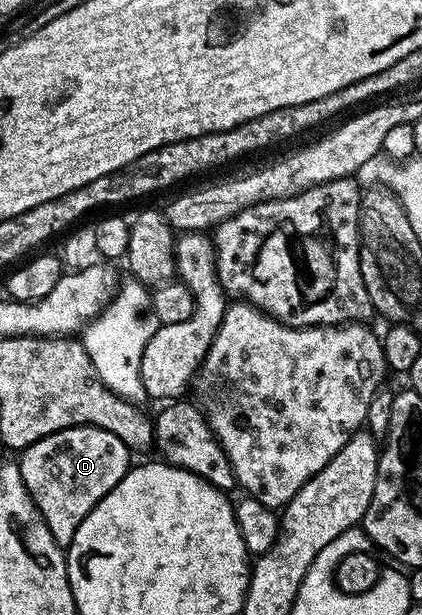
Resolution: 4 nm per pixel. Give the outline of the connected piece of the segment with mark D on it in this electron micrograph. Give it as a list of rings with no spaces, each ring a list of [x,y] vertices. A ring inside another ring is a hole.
[[[71,426],[19,451],[22,480],[60,547],[67,548],[71,544],[74,532],[78,532],[78,524],[82,524],[102,496],[109,494],[122,476],[128,474],[128,457],[128,446],[122,444],[114,432],[106,432],[97,426]]]

